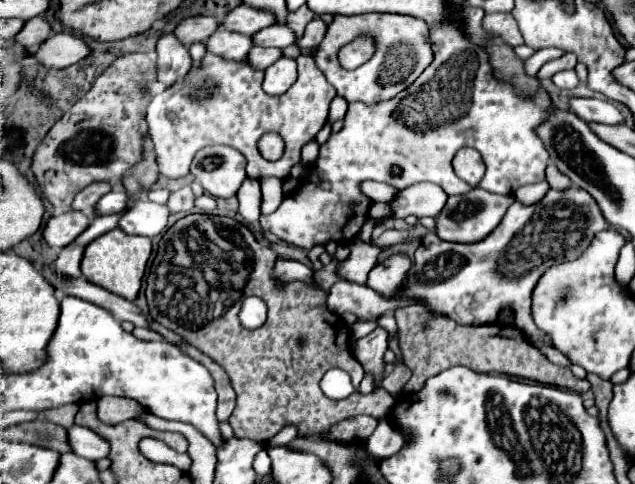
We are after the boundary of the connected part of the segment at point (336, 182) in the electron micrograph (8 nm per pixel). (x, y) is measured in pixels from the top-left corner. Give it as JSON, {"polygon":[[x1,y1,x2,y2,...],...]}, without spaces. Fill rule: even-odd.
{"polygon":[[444,21,442,25,430,27,430,41,434,49,434,61,412,83,412,87,384,103,350,103,342,131,332,133,328,141,320,145,320,155,314,165,308,167,308,175,300,181,298,189,284,195,280,207,274,213,260,215,260,225,264,231,270,231,282,241,302,249,312,249,314,245,326,245,330,241,350,243,360,233,366,219,370,219,366,217,370,207,368,197,360,191,360,183,368,179,394,185,396,189,406,189,420,181,432,181,448,195,462,195,472,187,458,179,452,171,452,157,460,147,474,147,480,151,486,163,486,175,478,183,480,189,498,195,512,195,522,185,544,181,548,151,536,137,534,129,546,119,546,105,538,99,522,99,514,93,512,85,496,81,492,77,488,55,462,35,462,27,456,21],[392,167,400,169,398,177,392,177]]}

